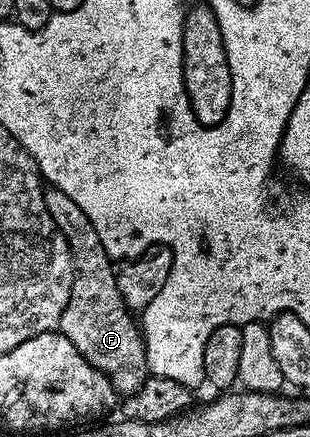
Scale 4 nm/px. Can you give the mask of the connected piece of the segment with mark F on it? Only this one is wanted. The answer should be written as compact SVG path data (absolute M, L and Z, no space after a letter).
M53 188L47 189L44 204L60 233L68 240L74 261L72 292L64 308L64 316L60 316L58 330L65 338L72 340L72 344L76 344L76 352L80 352L80 356L84 356L88 364L95 366L112 383L119 395L135 394L146 383L148 377L146 344L135 315L126 307L120 296L115 263L108 256L108 252L104 252L104 244L100 244L100 236L96 236L96 228L92 228L92 220L88 220L88 216L84 216L82 209L72 204L72 200L64 196L64 192Z

